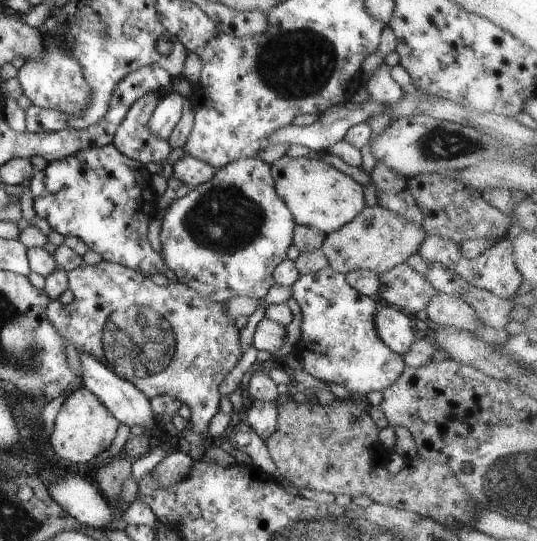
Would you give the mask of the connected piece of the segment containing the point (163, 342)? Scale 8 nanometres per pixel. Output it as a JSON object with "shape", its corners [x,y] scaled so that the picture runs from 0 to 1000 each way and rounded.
{"shape":[[[196,481],[175,490],[155,486],[125,501],[125,516],[138,556],[127,564],[110,556],[88,562],[86,580],[95,604],[130,630],[145,652],[173,656],[225,701],[248,708],[277,739],[292,730],[317,730],[345,745],[356,756],[356,793],[384,802],[389,780],[408,762],[413,732],[408,712],[454,654],[445,608],[419,562],[363,542],[363,534],[337,519],[315,518],[300,530],[255,501]]]}

